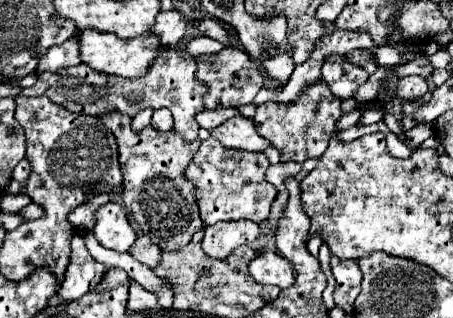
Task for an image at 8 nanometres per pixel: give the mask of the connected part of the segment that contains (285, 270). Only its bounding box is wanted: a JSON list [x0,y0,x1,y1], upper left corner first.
[250,252,294,288]

